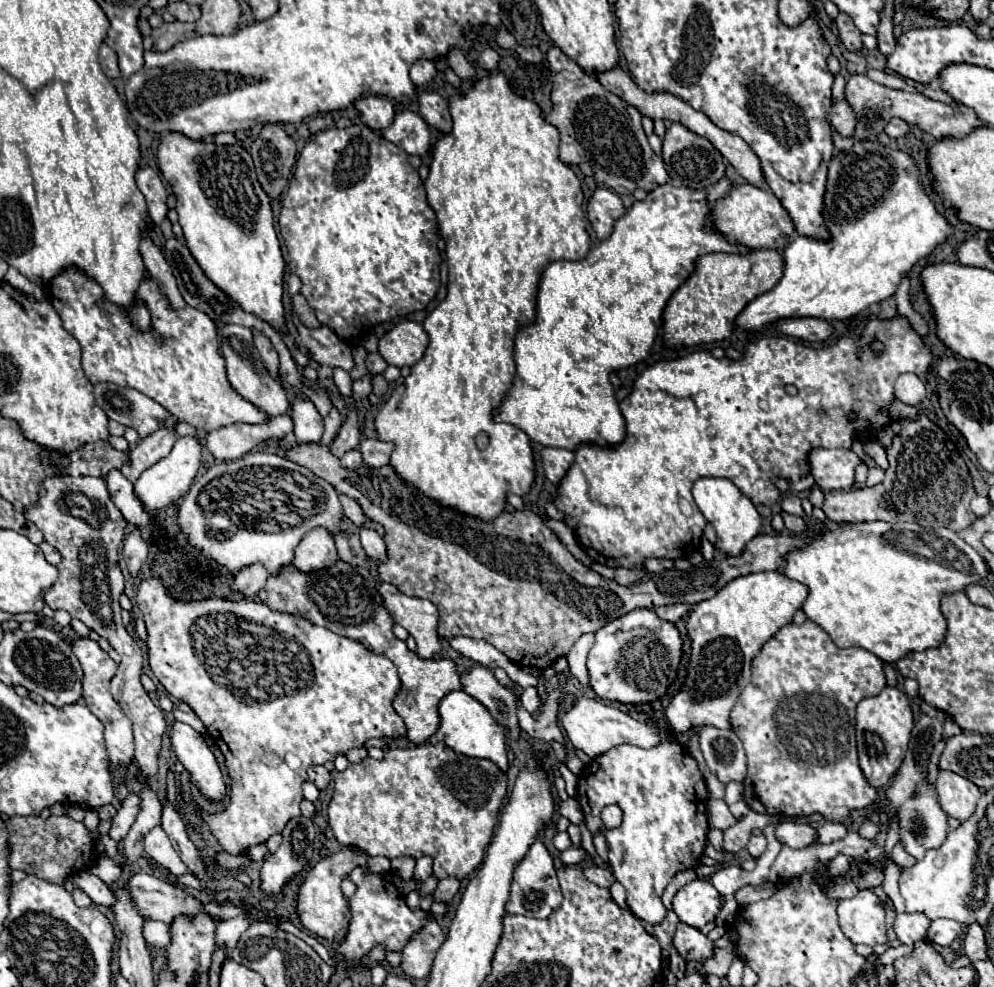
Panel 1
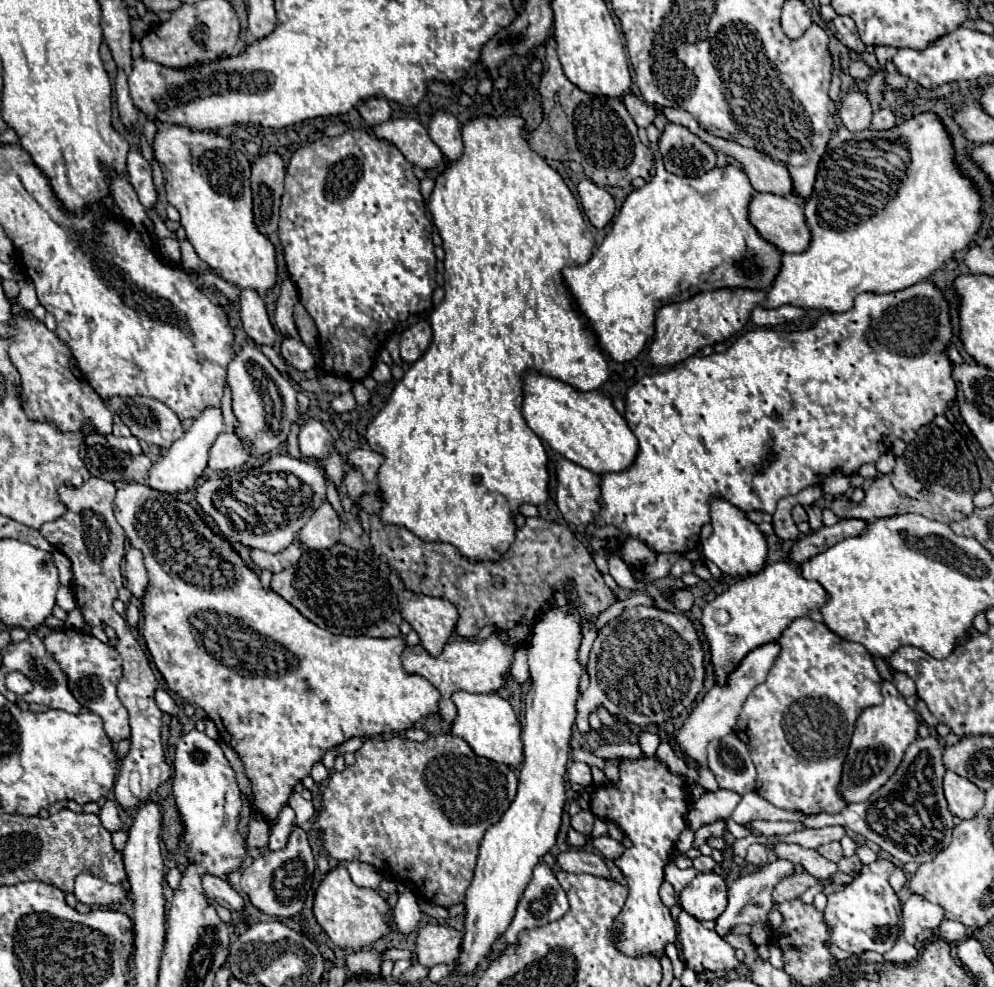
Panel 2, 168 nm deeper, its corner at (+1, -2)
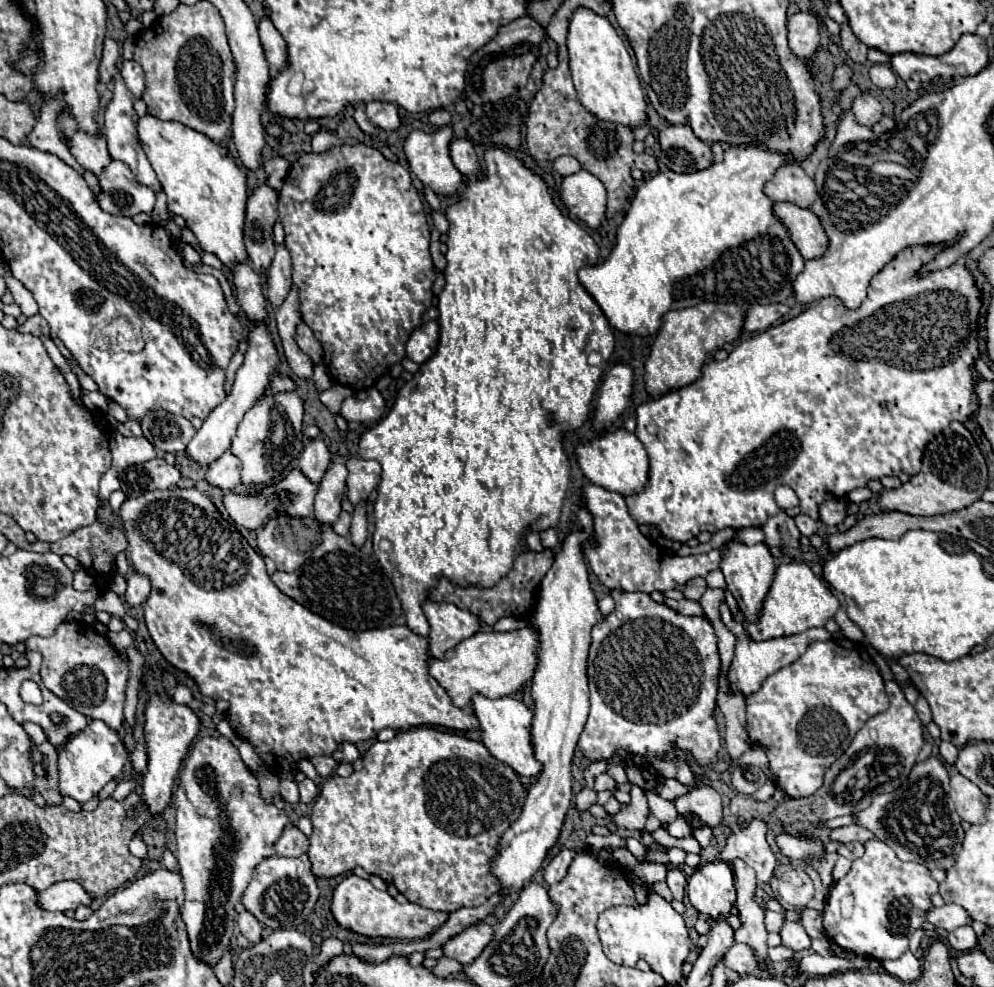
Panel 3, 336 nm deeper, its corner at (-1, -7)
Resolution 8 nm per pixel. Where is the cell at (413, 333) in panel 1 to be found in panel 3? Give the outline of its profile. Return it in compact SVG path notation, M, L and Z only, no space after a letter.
M436 320L426 322L422 328L414 330L406 342L406 356L416 364L424 364L438 348L440 326Z

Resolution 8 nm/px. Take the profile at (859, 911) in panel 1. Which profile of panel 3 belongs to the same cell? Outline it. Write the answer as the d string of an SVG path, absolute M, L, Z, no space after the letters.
M868 840L864 842L864 856L852 862L850 872L836 880L830 888L824 906L824 930L840 948L850 950L858 956L868 956L876 960L896 960L908 950L908 940L926 922L926 912L932 910L930 896L938 892L938 882L930 876L930 870L916 862L902 862L886 842Z

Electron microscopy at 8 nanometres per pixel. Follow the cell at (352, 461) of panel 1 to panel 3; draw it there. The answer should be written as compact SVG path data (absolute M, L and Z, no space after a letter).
M360 502L352 512L352 528L350 528L350 540L354 546L364 546L368 538L368 520L366 520L366 504Z

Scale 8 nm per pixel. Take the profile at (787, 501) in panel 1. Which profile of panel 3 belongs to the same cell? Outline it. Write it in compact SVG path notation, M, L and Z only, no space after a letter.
M800 514L800 516L796 516L794 520L796 520L798 530L800 530L804 536L812 536L812 534L816 534L816 522L814 522L810 516Z

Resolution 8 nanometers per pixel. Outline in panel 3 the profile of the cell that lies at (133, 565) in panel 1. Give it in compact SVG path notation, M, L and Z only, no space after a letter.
M134 574L128 578L128 590L124 594L128 606L140 606L146 602L150 594L150 582L146 576L140 576L140 574Z

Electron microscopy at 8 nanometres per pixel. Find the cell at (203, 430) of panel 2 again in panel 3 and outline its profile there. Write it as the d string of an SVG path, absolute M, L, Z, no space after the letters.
M252 322L250 332L248 332L248 350L244 354L244 364L236 372L232 392L204 420L204 424L198 430L198 434L194 436L194 440L186 446L186 456L196 460L198 464L204 464L204 466L218 460L230 448L232 438L234 438L234 430L238 428L238 422L242 422L246 410L250 410L250 406L254 406L254 402L258 402L258 398L264 394L272 376L278 372L278 366L280 366L280 356L278 356L274 342L272 342L268 326L264 322Z

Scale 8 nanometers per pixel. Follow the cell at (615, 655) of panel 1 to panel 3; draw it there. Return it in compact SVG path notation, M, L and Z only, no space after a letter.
M612 590L610 596L616 602L614 612L592 628L588 656L590 716L578 740L580 752L590 760L608 760L620 748L642 758L664 758L668 752L680 750L692 754L700 766L710 766L718 760L722 744L714 716L720 656L712 624L700 616L682 616L666 604L654 602L650 594Z

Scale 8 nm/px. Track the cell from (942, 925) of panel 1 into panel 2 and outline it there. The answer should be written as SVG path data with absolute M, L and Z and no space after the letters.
M944 919L944 921L940 923L938 937L944 939L944 941L948 941L948 943L958 943L958 941L964 939L964 931L966 931L966 927L960 925L958 921L948 921L948 919Z

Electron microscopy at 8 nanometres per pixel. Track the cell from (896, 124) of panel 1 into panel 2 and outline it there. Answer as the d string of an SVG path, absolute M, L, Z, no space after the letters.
M880 109L874 119L872 119L872 129L874 131L884 131L884 129L892 129L896 127L896 119L894 119L894 113L888 111L888 109Z

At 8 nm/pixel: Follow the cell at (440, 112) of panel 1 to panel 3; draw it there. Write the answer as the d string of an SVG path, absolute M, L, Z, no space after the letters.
M454 138L450 144L450 154L452 154L456 168L464 176L478 176L482 172L482 164L478 160L478 154L466 138Z

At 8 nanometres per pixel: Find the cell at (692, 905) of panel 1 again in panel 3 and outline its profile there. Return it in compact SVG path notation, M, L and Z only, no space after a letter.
M718 860L698 866L688 880L688 898L692 906L708 918L726 916L736 902L730 864Z

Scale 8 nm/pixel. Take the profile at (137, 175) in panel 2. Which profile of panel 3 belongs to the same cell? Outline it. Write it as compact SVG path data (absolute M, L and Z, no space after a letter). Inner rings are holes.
M112 160L102 174L96 174L100 192L96 194L96 202L102 206L102 210L114 214L114 216L136 216L140 212L152 212L156 194L142 186L134 174L128 170L124 162ZM102 192L108 202L102 202Z

